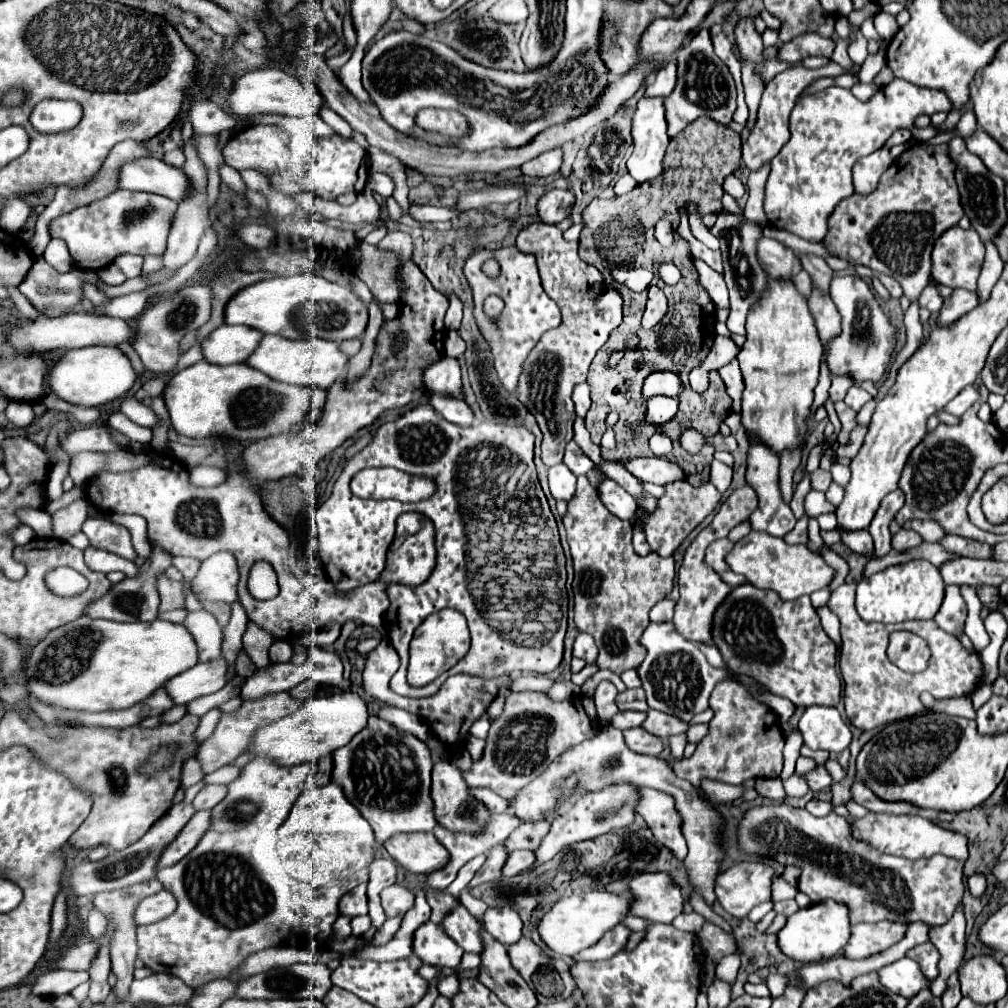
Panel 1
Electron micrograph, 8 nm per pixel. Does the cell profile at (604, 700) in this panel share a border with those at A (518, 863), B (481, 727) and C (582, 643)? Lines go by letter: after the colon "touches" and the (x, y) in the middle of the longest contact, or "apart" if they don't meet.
A: apart
B: apart
C: apart

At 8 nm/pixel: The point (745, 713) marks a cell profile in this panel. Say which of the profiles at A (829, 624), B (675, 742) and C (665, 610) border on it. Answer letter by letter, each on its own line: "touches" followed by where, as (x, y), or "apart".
A: apart
B: touches (676, 759)
C: apart

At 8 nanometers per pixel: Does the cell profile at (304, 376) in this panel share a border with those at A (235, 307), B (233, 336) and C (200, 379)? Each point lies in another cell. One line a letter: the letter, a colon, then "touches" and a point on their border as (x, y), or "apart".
A: touches (308, 338)
B: touches (254, 348)
C: touches (276, 380)

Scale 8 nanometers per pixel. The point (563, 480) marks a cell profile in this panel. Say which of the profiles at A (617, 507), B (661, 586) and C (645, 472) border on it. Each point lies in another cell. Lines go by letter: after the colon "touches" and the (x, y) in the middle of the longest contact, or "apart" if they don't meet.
A: apart
B: touches (574, 490)
C: apart

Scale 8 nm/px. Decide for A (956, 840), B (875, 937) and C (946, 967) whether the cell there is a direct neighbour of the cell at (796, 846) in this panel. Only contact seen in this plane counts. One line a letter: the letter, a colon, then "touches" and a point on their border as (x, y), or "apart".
A: touches (901, 856)
B: touches (879, 920)
C: touches (947, 921)

